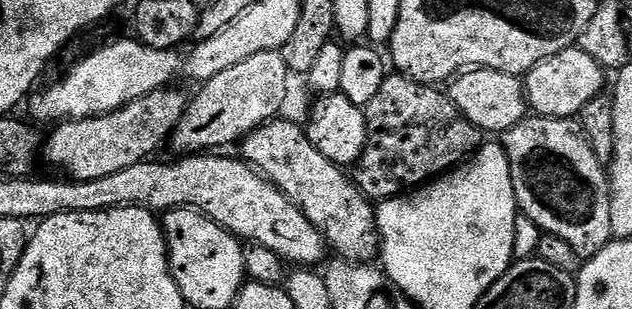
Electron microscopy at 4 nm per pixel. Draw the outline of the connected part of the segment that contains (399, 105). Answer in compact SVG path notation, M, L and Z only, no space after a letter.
M391 74L385 82L381 82L381 90L377 90L377 95L373 97L373 102L369 102L365 109L367 118L367 145L363 151L363 157L354 165L353 179L355 184L367 195L368 200L372 202L382 202L388 200L390 196L398 196L418 185L426 184L432 178L438 178L444 172L450 172L452 168L463 163L468 159L484 143L484 133L473 122L469 122L469 118L461 111L450 98L446 91L440 90L438 87L430 84L418 84L410 76L402 74Z

